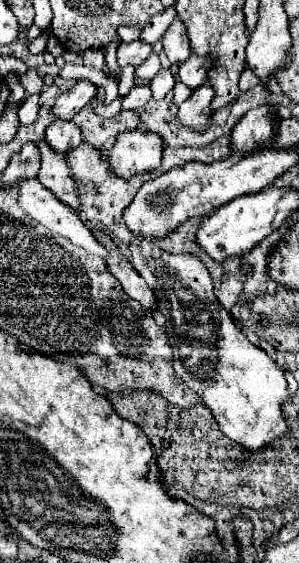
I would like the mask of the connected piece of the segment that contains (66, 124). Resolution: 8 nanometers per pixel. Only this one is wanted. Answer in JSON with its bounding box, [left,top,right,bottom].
[45,120,79,152]

